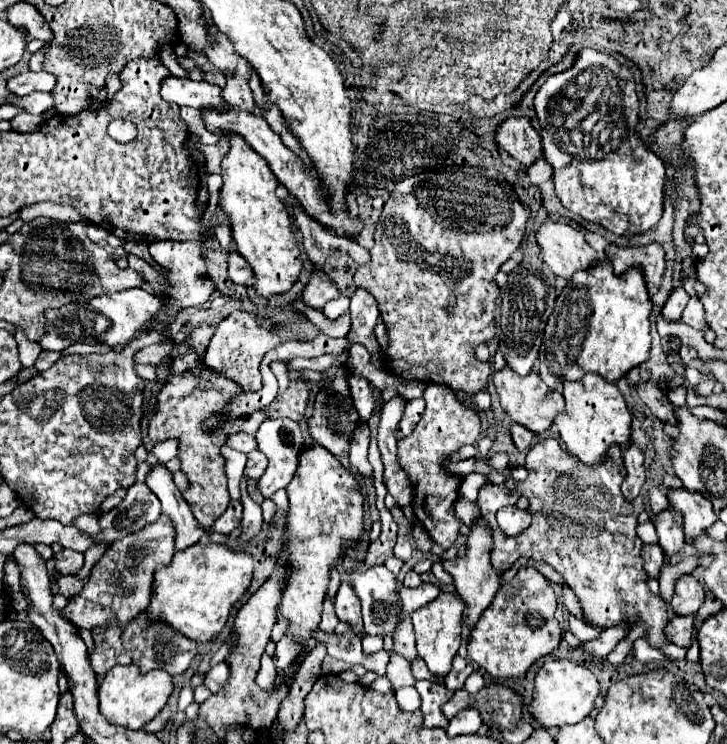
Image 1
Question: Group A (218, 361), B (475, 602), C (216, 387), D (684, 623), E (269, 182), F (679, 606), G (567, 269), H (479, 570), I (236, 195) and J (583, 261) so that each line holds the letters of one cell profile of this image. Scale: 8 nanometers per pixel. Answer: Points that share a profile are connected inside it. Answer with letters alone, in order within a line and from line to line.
A
B H
C
D
E I
F
G J

